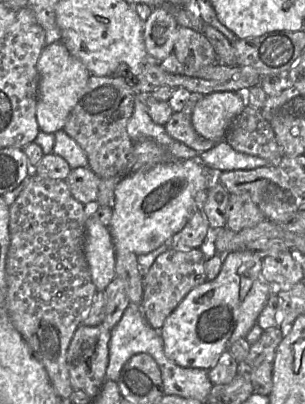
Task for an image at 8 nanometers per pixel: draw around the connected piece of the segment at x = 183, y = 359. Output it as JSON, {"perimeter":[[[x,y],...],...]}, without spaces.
{"perimeter":[[[250,251],[225,254],[219,275],[193,288],[159,330],[166,357],[184,368],[209,370],[233,342],[246,338],[272,293],[269,284],[262,279],[261,270],[262,258]]]}

